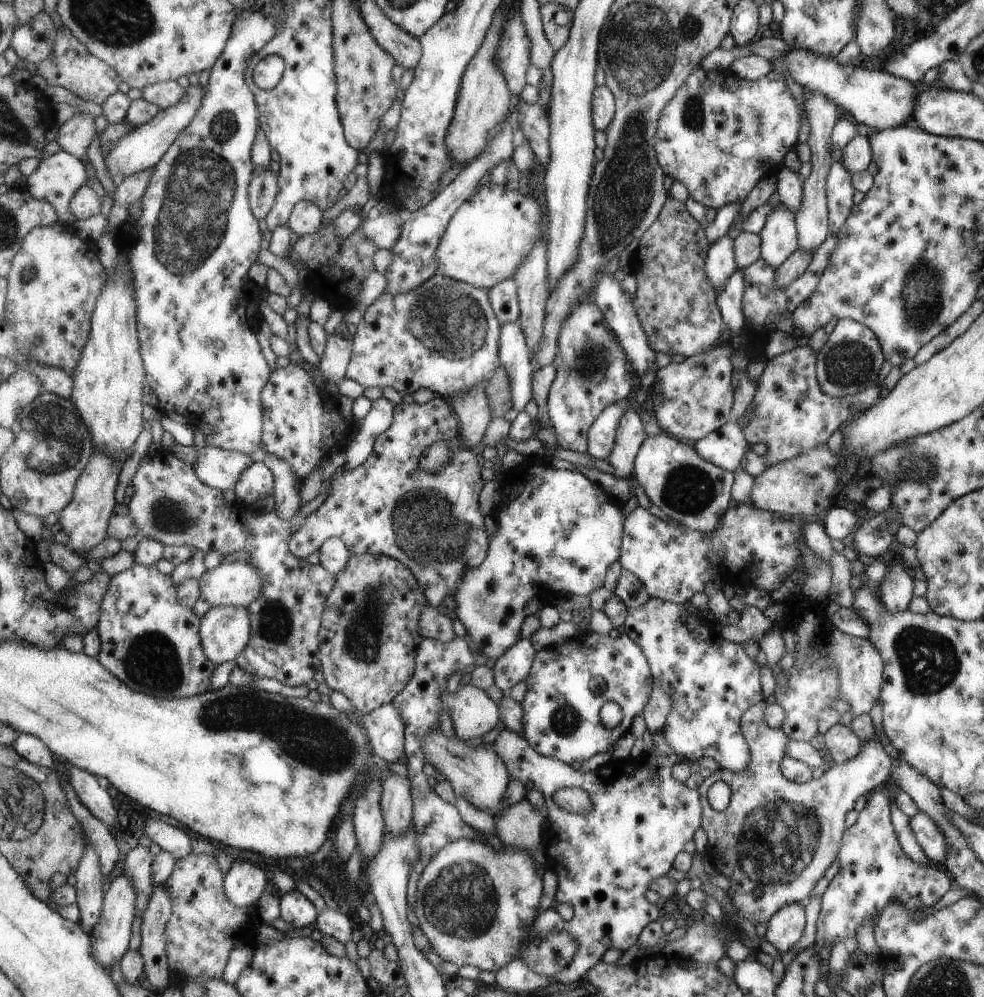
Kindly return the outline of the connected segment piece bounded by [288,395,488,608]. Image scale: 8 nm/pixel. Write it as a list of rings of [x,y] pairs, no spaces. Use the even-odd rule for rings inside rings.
[[[435,395],[431,400],[424,402],[423,404],[417,403],[398,403],[393,407],[391,424],[383,431],[378,433],[377,438],[374,438],[371,452],[369,456],[355,468],[350,471],[337,469],[330,478],[330,491],[323,501],[323,503],[313,512],[311,512],[301,526],[291,534],[288,538],[288,549],[291,554],[294,554],[298,559],[305,559],[306,555],[310,555],[312,552],[319,550],[321,544],[325,539],[337,537],[347,547],[349,554],[357,553],[371,553],[374,555],[385,555],[393,557],[401,564],[404,564],[416,577],[418,584],[423,588],[423,594],[428,598],[429,604],[436,608],[439,606],[445,598],[445,596],[454,596],[456,591],[456,584],[463,578],[465,570],[468,568],[479,566],[479,563],[485,558],[487,554],[487,536],[485,536],[485,530],[483,530],[483,518],[477,510],[477,494],[483,486],[483,479],[479,476],[479,464],[477,464],[477,456],[467,450],[467,448],[461,448],[457,444],[457,431],[458,431],[458,418],[453,412],[449,402],[446,398]],[[437,441],[443,441],[450,443],[450,457],[449,460],[440,466],[435,472],[429,472],[421,468],[421,464],[418,464],[418,456],[421,454],[423,448],[428,447]]]

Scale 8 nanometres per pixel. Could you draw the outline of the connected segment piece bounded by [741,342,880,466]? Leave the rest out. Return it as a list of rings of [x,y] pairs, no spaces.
[[[805,342],[765,361],[756,389],[747,408],[749,420],[741,427],[748,445],[765,443],[763,466],[771,466],[792,459],[817,445],[827,442],[841,422],[851,420],[853,414],[875,404],[879,396],[879,383],[872,384],[857,395],[830,397],[821,392],[815,375],[815,354]]]

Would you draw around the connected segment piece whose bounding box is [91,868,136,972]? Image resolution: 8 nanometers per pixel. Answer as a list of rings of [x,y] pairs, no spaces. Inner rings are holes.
[[[122,868],[122,873],[118,877],[113,879],[111,884],[109,884],[109,887],[107,887],[106,897],[104,898],[103,914],[101,915],[100,921],[97,923],[97,926],[91,932],[92,945],[94,946],[94,955],[96,956],[96,959],[108,970],[108,972],[110,972],[110,968],[115,964],[115,962],[121,960],[121,955],[128,948],[127,943],[129,942],[129,934],[131,934],[131,922],[133,922],[134,917],[133,915],[136,910],[136,908],[134,907],[135,899],[136,899],[136,892],[135,889],[133,888],[131,879],[127,875],[123,874],[123,868]]]

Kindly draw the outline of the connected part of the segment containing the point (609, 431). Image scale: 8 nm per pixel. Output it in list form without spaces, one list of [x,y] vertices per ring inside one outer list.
[[[625,398],[605,407],[600,412],[597,420],[593,422],[588,431],[587,454],[590,458],[607,461],[615,442],[616,428],[619,426],[620,416],[628,408],[629,404]]]

